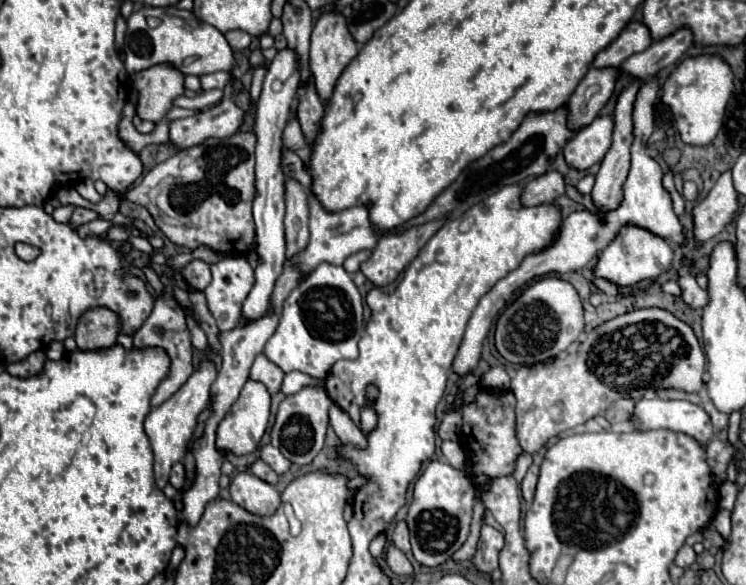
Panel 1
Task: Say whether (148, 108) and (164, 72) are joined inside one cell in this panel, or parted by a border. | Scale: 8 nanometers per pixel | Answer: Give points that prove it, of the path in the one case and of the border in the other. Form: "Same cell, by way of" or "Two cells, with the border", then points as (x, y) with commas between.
Same cell, by way of (157, 79)

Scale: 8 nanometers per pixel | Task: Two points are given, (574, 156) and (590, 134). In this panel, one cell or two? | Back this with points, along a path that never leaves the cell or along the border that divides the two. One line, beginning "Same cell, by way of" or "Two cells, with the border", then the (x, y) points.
Same cell, by way of (579, 143)

